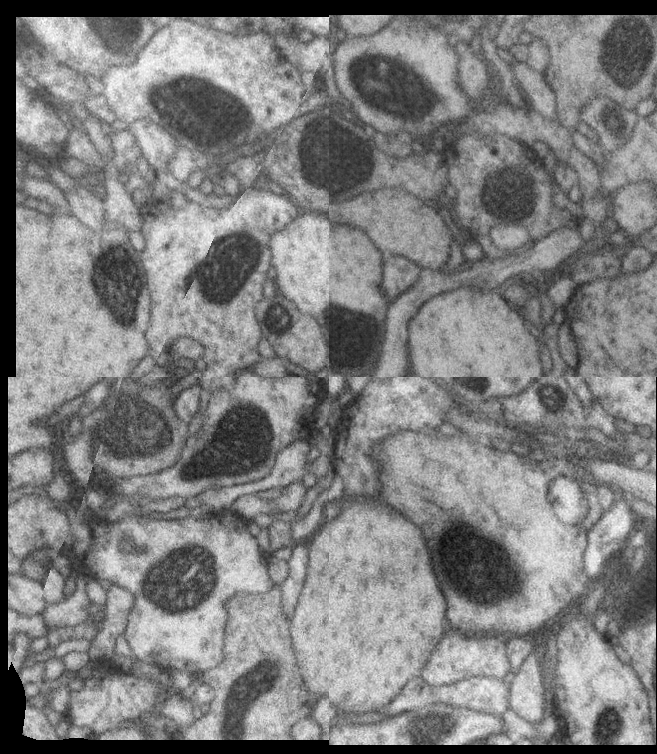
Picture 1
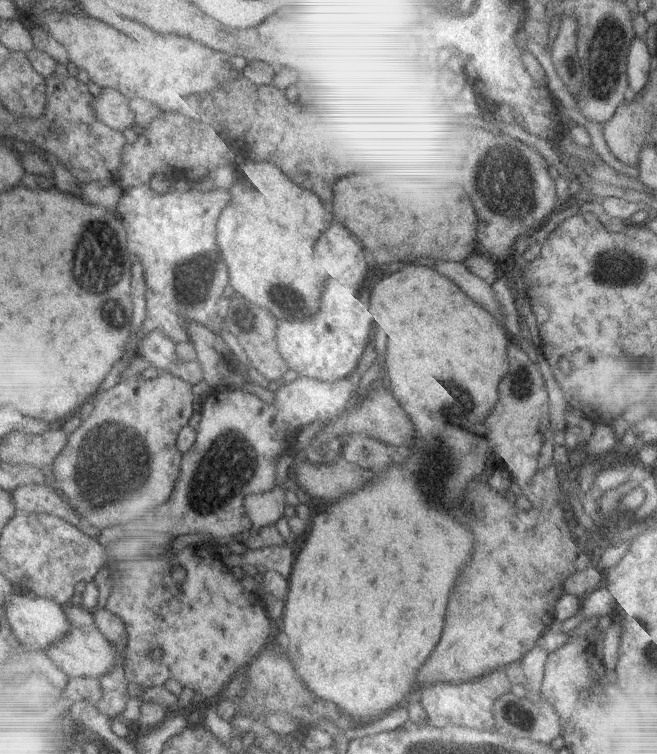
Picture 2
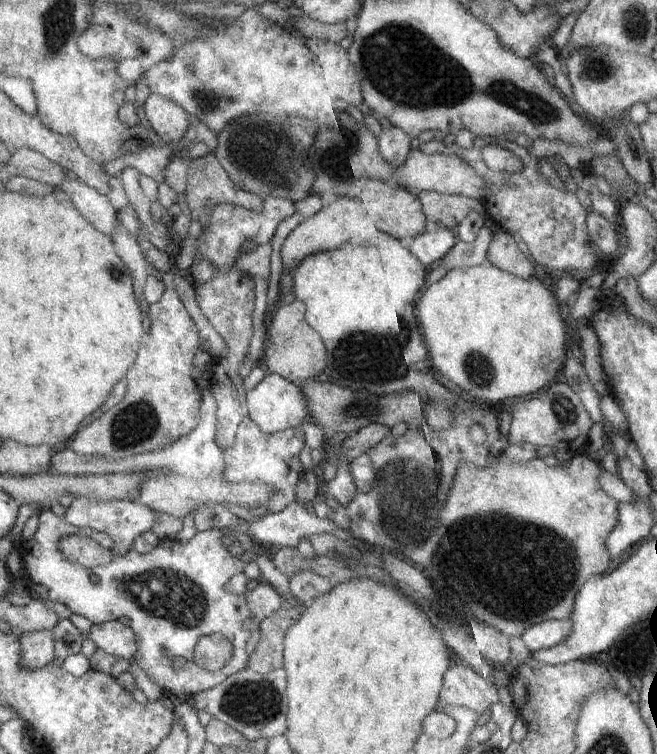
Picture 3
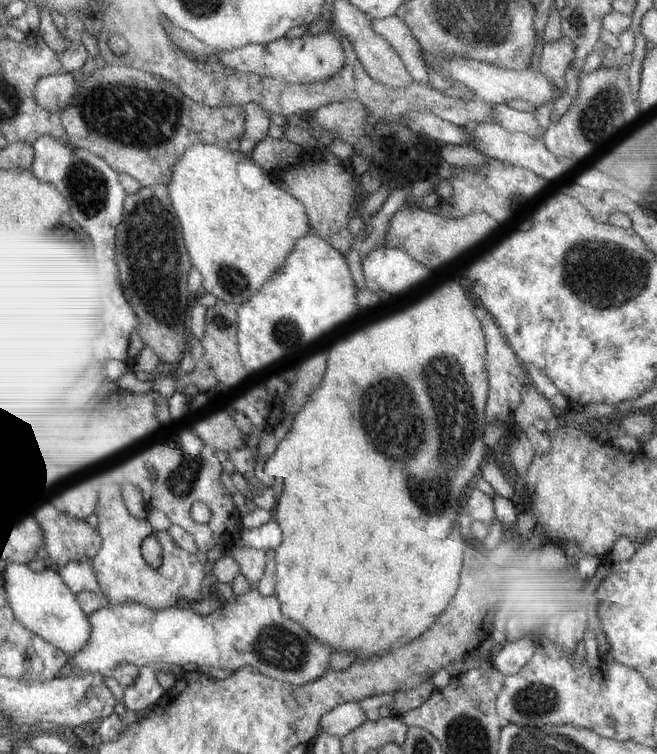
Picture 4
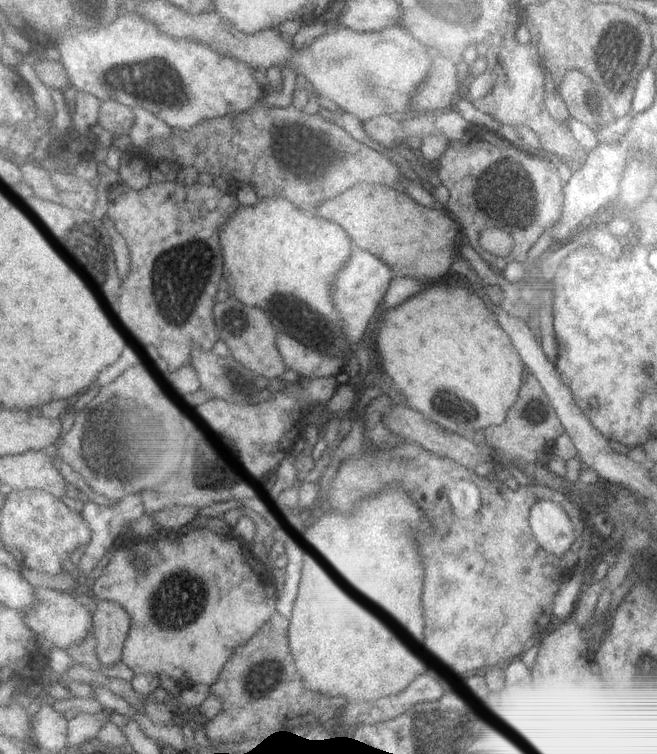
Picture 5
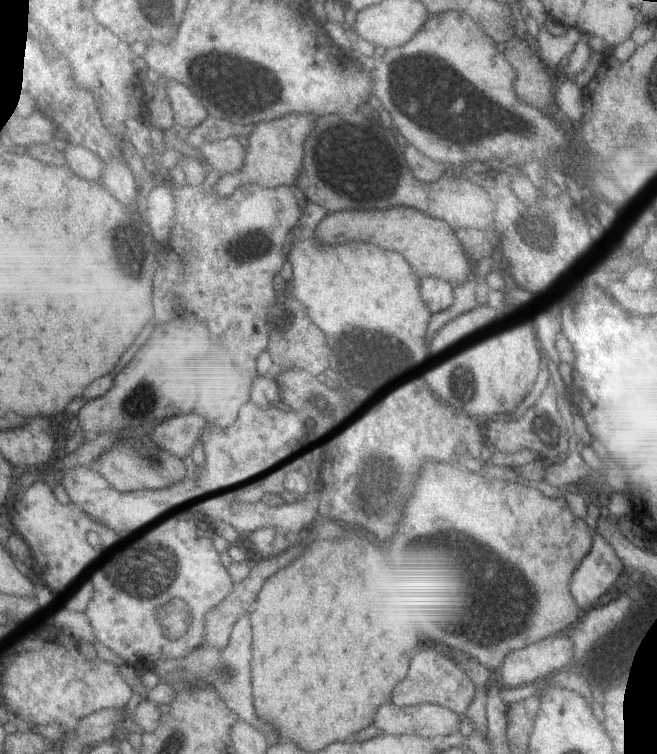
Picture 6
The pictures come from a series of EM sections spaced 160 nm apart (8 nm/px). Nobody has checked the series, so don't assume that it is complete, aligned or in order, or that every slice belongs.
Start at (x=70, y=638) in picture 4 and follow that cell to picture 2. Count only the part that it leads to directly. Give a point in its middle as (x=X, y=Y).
(x=38, y=623)

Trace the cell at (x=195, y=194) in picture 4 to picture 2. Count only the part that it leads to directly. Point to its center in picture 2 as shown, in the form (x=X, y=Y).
(x=281, y=249)

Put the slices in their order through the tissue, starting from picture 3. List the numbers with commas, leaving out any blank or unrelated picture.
3, 6, 1, 5, 2, 4

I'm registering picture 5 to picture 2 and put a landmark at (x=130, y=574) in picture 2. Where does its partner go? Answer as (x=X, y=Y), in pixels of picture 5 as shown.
(x=128, y=554)

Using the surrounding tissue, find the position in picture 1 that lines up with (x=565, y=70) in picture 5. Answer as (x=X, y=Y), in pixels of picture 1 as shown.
(x=571, y=73)

